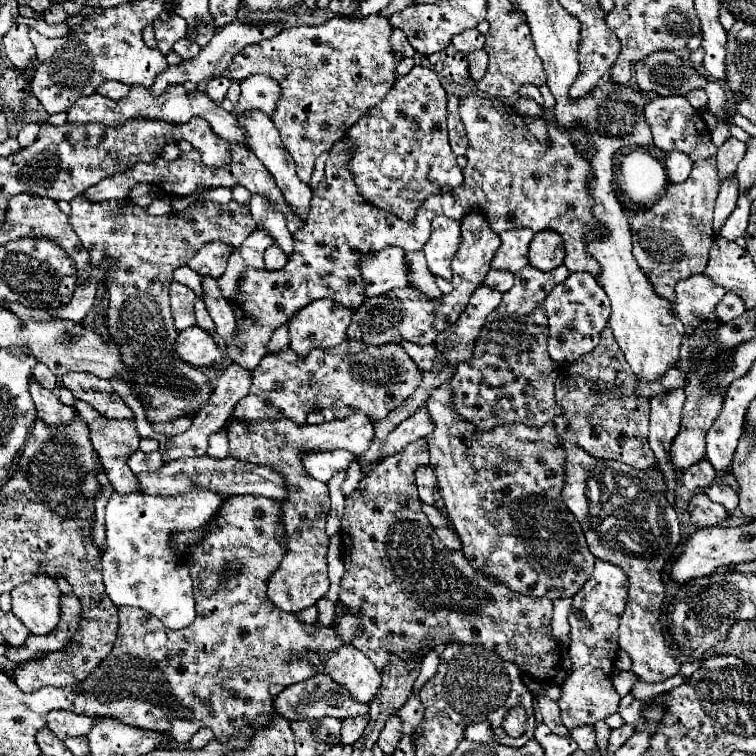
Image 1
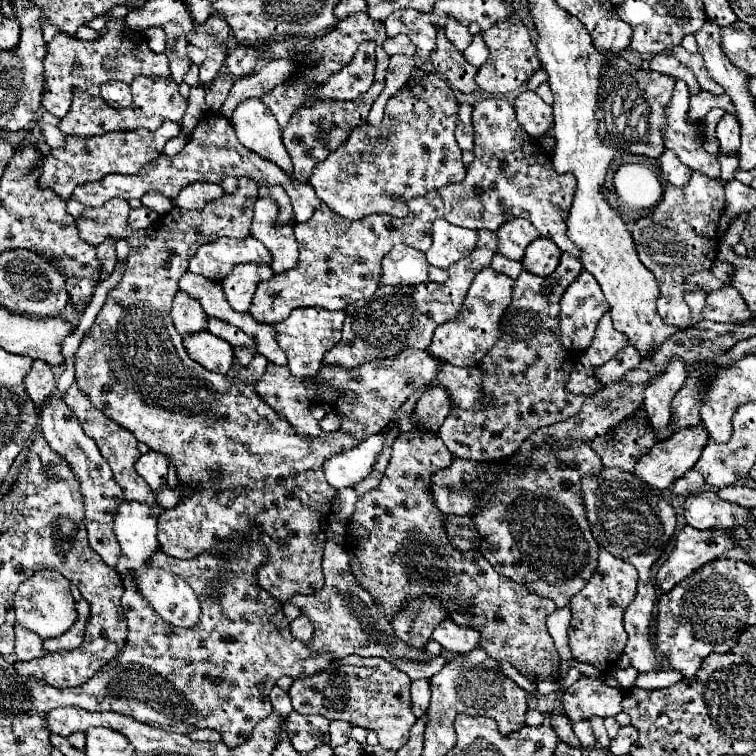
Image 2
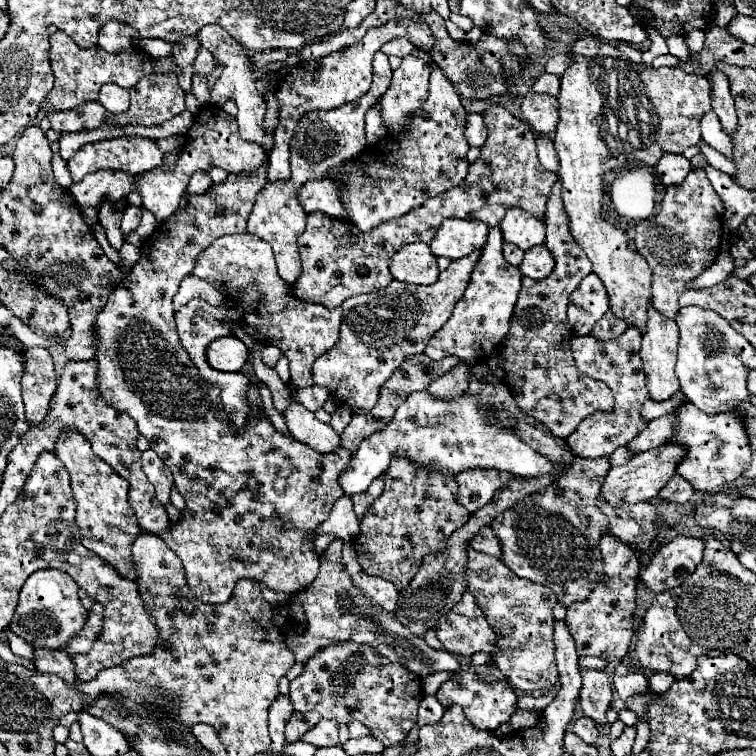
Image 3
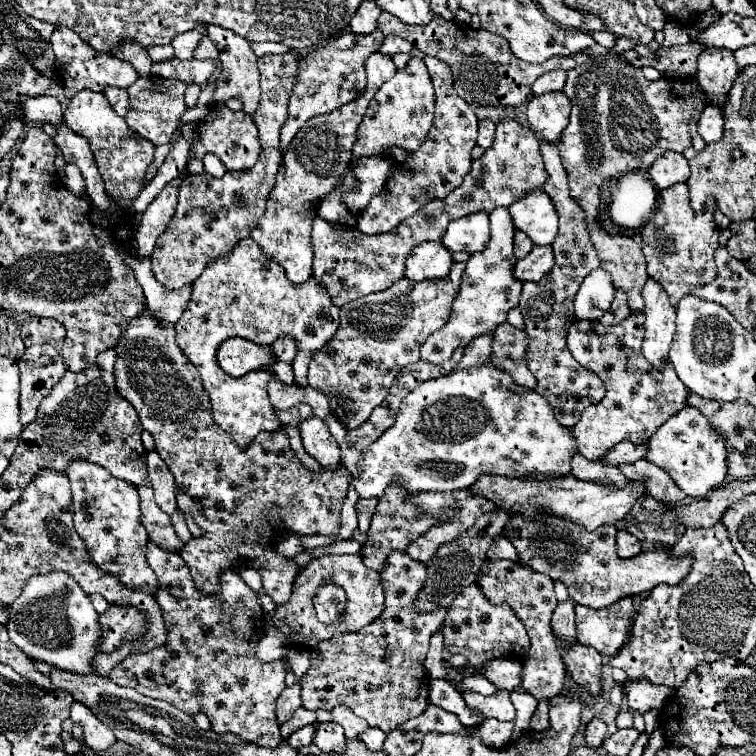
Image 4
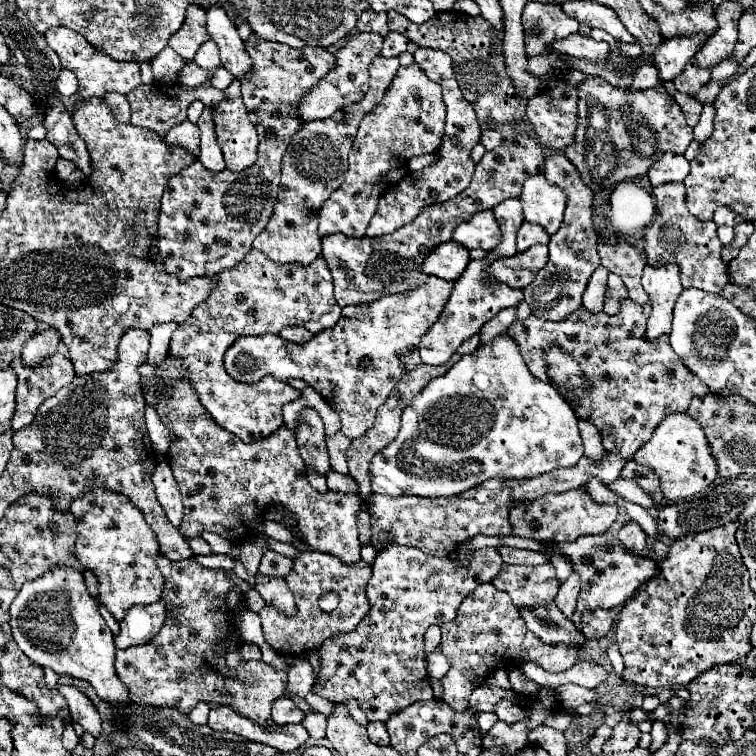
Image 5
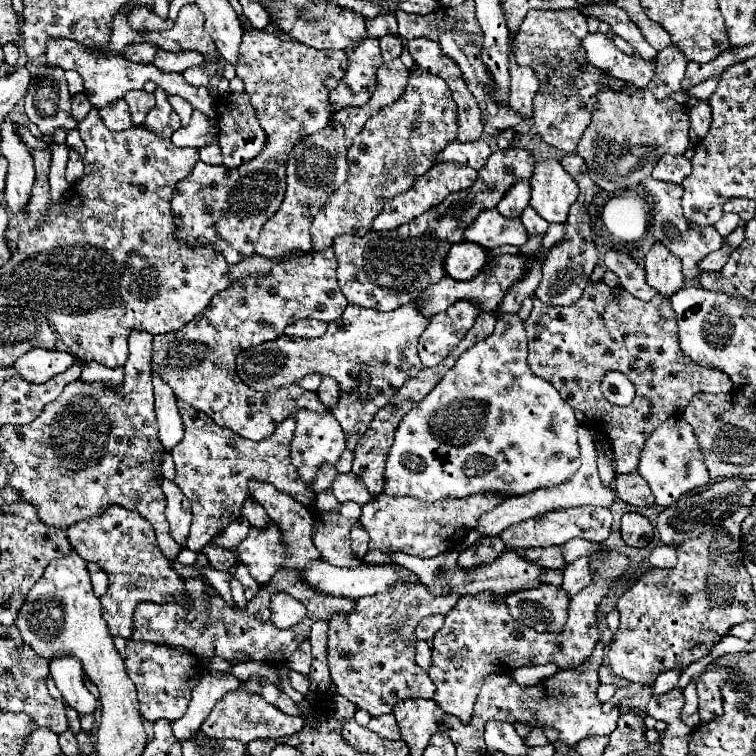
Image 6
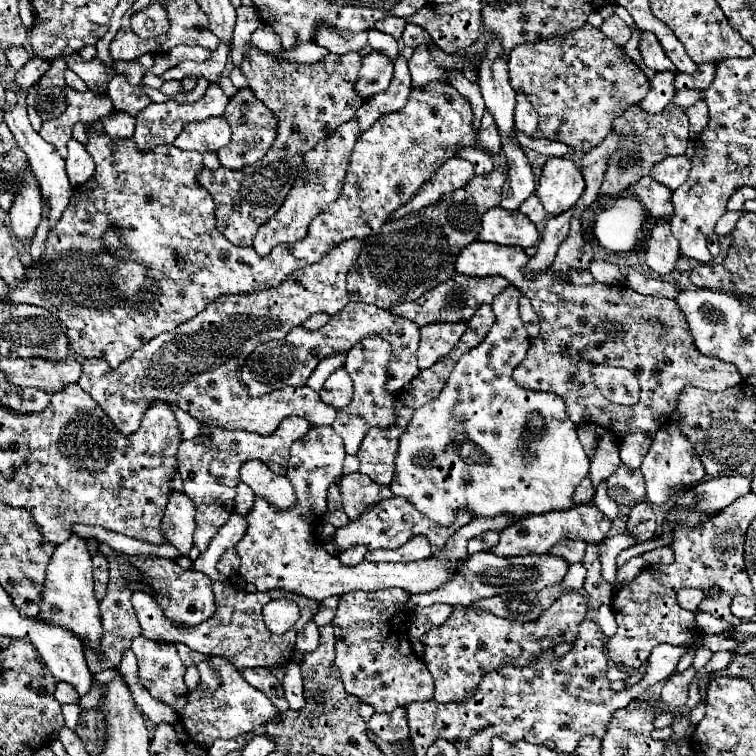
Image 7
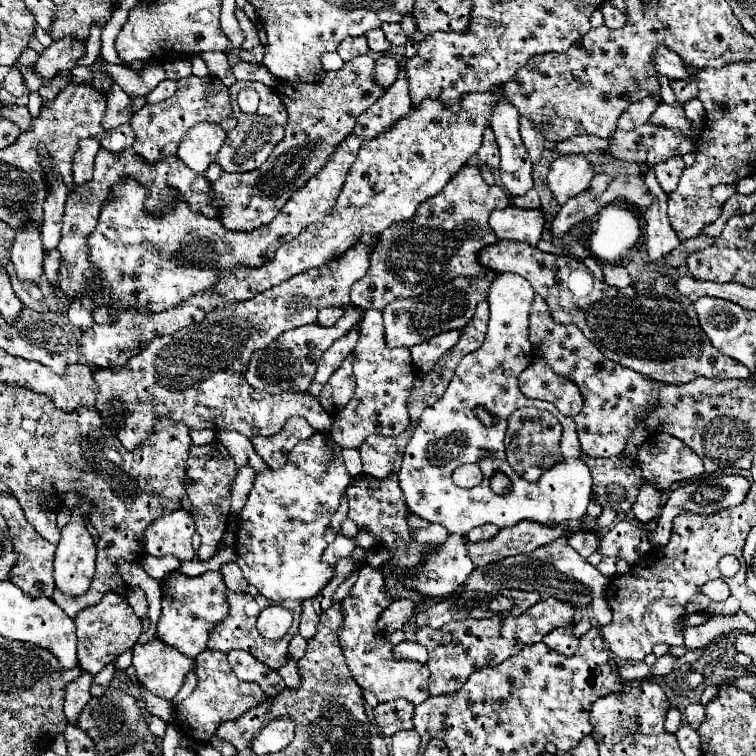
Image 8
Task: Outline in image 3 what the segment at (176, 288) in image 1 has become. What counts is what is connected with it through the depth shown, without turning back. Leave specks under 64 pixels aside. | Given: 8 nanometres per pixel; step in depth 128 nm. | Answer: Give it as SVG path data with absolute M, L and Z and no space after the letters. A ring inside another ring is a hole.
M248 232L222 236L216 242L212 242L212 246L208 246L204 252L200 252L200 258L196 258L196 266L192 274L214 284L224 294L226 308L214 308L208 302L194 298L174 312L176 328L186 352L190 354L200 374L208 382L218 382L218 386L222 388L222 394L220 394L222 406L230 414L236 430L240 430L244 426L246 416L252 414L246 402L246 390L248 390L248 384L256 382L256 378L244 376L240 372L236 374L216 372L208 368L208 362L206 362L208 344L220 336L228 336L230 328L242 326L260 344L274 344L276 348L280 348L284 356L290 360L290 372L294 376L296 387L305 388L314 384L312 364L318 356L322 356L326 350L330 350L338 342L342 308L328 310L320 304L302 302L294 298L290 294L290 286L284 284L284 280L280 280L276 272L272 248L264 240ZM238 290L244 290L244 300L236 298Z

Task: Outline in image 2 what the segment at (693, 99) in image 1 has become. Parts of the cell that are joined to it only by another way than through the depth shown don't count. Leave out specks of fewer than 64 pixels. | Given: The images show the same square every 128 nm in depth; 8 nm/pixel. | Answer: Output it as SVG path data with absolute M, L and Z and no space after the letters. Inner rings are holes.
M658 54L650 60L650 68L654 72L660 72L660 74L668 74L672 78L680 78L688 84L690 88L690 94L700 94L700 84L698 80L694 78L694 74L690 72L690 68L686 68L680 60L676 60L674 56L668 56L668 54Z

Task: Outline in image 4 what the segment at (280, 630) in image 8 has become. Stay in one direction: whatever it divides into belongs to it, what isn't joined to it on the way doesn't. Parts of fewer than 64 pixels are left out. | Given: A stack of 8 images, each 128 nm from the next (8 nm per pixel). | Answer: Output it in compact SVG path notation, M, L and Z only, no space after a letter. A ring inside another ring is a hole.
M148 310L128 322L128 328L120 334L120 342L114 346L116 358L116 390L124 396L138 412L144 430L154 438L156 452L168 464L176 478L176 498L178 510L192 514L194 522L202 530L202 538L192 538L180 548L180 556L192 572L192 580L200 594L214 596L220 592L220 572L232 570L240 572L242 568L254 568L260 572L266 594L276 602L288 602L292 594L294 578L300 572L300 566L294 558L280 556L276 544L284 532L294 532L300 536L314 534L338 534L340 528L340 510L344 496L350 484L350 472L338 464L336 468L322 468L320 476L314 476L294 454L288 436L280 432L260 432L252 444L240 448L232 436L226 436L224 430L212 418L212 408L208 394L204 392L202 380L192 366L192 362L180 352L174 340L174 328L160 324Z

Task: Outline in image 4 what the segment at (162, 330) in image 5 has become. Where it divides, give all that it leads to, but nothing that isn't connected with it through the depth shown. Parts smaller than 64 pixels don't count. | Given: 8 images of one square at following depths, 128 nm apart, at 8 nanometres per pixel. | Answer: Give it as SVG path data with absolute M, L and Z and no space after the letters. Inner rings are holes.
M124 254L124 264L136 272L136 280L142 286L142 292L146 296L148 310L166 324L176 324L182 316L182 308L188 304L192 288L184 286L178 292L176 290L164 290L160 284L156 284L152 272L150 272L150 260L148 258L136 258L132 254Z

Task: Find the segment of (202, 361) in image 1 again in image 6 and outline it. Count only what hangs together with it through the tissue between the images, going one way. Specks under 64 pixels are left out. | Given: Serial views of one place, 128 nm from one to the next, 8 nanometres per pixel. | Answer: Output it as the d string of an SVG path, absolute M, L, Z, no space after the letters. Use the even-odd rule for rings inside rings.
M408 302L392 312L378 312L378 310L368 310L368 308L360 308L360 306L346 306L346 310L342 312L342 318L334 320L328 324L328 330L324 336L320 338L290 338L290 336L278 336L272 342L264 342L260 346L252 346L242 350L236 356L236 374L238 378L260 392L270 392L288 384L298 382L300 378L304 378L306 374L320 374L320 376L332 376L338 384L340 384L340 400L331 412L336 416L336 420L340 422L342 430L346 432L346 436L350 434L358 434L362 436L372 418L376 416L376 412L388 404L388 400L398 392L398 388L408 380L414 378L418 374L418 370L422 368L416 346L418 346L418 338L420 334L426 330L430 318L420 316L420 310L416 308L416 302ZM360 370L366 370L368 374L368 394L362 396L358 386L360 386Z

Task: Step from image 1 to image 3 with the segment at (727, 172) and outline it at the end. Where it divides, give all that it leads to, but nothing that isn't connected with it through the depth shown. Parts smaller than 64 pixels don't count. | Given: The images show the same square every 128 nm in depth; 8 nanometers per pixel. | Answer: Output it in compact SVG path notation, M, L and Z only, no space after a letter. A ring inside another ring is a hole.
M712 70L710 72L710 86L712 86L712 110L718 114L724 132L728 136L732 136L736 132L738 118L736 118L734 100L732 100L732 94L730 94L728 78L722 72Z

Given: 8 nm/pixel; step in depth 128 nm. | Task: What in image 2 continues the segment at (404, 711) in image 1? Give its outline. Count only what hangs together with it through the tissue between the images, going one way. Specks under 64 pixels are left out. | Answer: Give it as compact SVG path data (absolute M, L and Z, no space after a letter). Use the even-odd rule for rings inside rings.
M416 680L416 682L412 682L410 694L412 694L412 714L418 720L418 718L422 718L426 714L428 704L430 704L430 686L428 686L428 680Z

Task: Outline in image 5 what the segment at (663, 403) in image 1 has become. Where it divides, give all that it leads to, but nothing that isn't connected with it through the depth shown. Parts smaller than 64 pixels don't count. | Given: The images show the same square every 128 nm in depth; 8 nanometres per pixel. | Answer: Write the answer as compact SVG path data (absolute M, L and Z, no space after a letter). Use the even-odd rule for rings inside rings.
M666 264L660 268L646 266L642 276L642 288L648 292L652 314L646 324L646 338L656 342L656 338L670 334L672 330L672 310L684 290L680 284L678 264Z

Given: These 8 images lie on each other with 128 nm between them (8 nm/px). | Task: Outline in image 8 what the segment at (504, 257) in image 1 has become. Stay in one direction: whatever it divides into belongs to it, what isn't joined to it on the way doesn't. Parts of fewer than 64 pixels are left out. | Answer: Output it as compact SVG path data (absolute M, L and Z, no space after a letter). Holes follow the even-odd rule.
M582 154L558 156L548 170L546 184L558 204L564 204L568 198L578 196L588 190L594 176L592 164Z

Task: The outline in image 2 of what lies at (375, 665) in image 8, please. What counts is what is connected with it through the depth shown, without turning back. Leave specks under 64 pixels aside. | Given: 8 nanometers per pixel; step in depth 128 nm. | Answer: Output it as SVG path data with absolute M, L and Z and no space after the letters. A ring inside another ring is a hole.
M360 656L338 658L326 670L294 680L288 696L294 710L300 714L320 714L328 720L348 720L356 726L374 730L382 748L388 750L404 746L408 742L408 730L416 722L410 710L410 678L382 660L366 660Z

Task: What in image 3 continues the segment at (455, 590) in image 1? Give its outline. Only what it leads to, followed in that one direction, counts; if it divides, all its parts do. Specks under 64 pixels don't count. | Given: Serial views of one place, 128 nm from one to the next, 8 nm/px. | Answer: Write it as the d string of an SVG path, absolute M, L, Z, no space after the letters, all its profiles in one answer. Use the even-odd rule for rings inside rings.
M392 460L384 474L384 490L360 518L360 532L352 540L362 570L404 590L420 570L424 556L440 552L440 544L466 524L470 514L456 502L452 494L456 490L452 476L428 476L412 460ZM468 548L466 584L484 612L488 624L498 634L494 662L504 678L522 692L548 692L558 684L558 668L554 660L554 618L552 608L556 596L550 588L518 578L498 558Z

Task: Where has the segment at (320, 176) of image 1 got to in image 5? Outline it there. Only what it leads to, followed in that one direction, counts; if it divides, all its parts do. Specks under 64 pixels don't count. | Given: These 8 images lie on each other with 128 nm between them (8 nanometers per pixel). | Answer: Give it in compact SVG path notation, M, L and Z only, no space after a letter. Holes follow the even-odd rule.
M418 48L414 58L416 64L426 72L426 76L442 86L442 100L446 104L446 128L444 128L444 138L440 142L440 148L436 150L440 160L422 168L420 172L410 172L394 188L390 188L390 194L380 196L378 210L370 220L366 236L384 236L410 224L422 212L424 206L446 202L456 194L460 194L464 188L468 188L474 174L474 162L470 160L470 152L480 142L480 124L472 104L464 100L458 88L452 70L452 60L442 50L426 50L426 48Z

